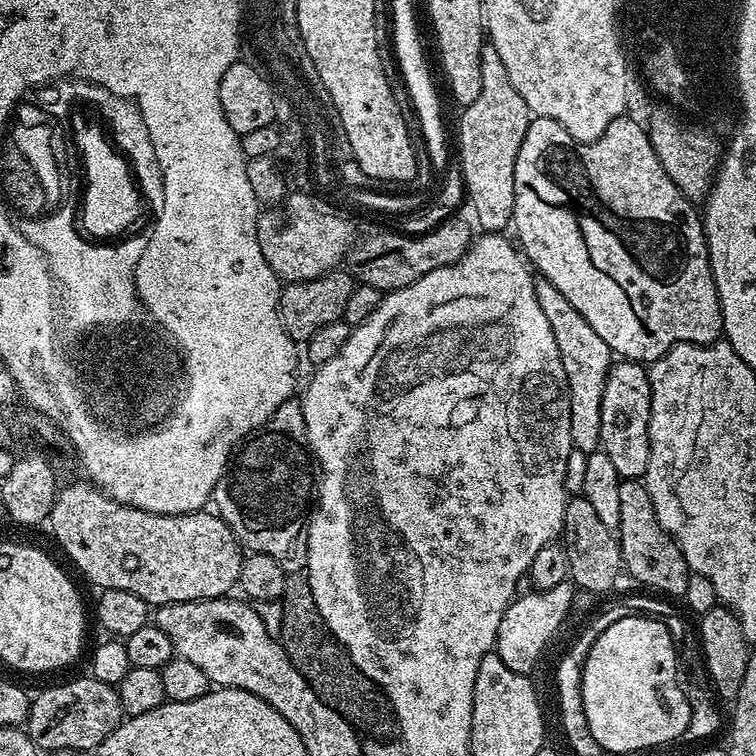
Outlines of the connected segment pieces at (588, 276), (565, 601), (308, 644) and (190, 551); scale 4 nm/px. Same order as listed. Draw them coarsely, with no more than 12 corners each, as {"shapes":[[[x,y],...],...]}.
{"shapes":[[[620,116],[529,119],[527,263],[617,357],[712,344],[704,222]],[[571,583],[517,595],[494,651],[510,670],[545,655],[564,624]],[[304,572],[286,575],[278,639],[357,733],[391,737],[392,705],[332,637]],[[91,482],[50,525],[97,589],[150,606],[237,587],[242,545],[208,510],[163,516]]]}

